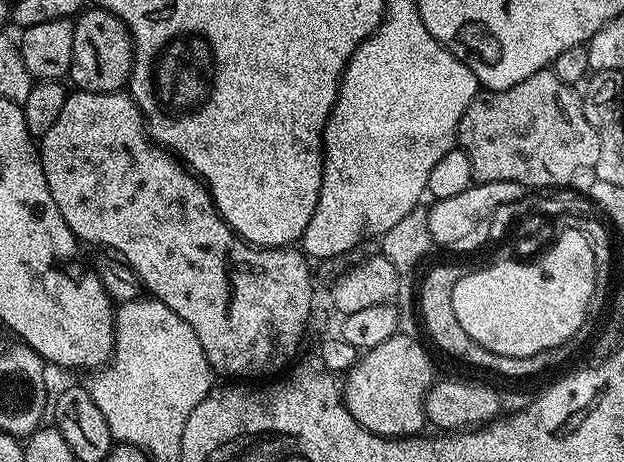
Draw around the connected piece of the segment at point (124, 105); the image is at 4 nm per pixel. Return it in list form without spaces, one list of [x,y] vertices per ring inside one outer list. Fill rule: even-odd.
[[[72,91],[68,95],[65,106],[61,106],[61,115],[53,126],[49,126],[47,133],[37,144],[39,161],[45,170],[45,182],[49,186],[49,194],[53,194],[53,202],[57,202],[57,210],[61,210],[63,221],[69,226],[71,235],[76,241],[87,244],[100,244],[103,250],[114,254],[124,264],[134,270],[140,285],[147,288],[154,299],[160,300],[177,318],[185,318],[189,326],[193,326],[193,334],[197,334],[197,342],[201,342],[201,350],[205,350],[205,358],[211,363],[216,373],[224,372],[227,378],[267,378],[270,372],[278,368],[286,369],[296,359],[295,351],[303,340],[303,331],[307,328],[307,319],[311,316],[311,272],[307,269],[309,260],[298,247],[286,248],[255,248],[246,244],[243,239],[219,217],[211,195],[207,193],[207,185],[186,167],[166,148],[159,147],[150,139],[145,131],[143,115],[139,107],[126,91],[118,92],[80,92]]]

